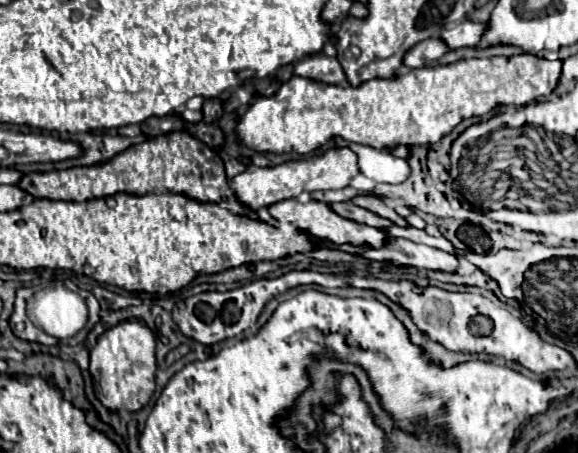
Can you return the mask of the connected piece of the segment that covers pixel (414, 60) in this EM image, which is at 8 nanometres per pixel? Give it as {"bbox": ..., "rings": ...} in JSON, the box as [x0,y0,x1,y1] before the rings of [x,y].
{"bbox":[403,39,449,69],"rings":[[[425,39],[421,43],[417,43],[415,47],[411,47],[411,51],[407,51],[407,55],[403,57],[403,65],[415,69],[415,67],[425,67],[431,65],[435,61],[439,61],[445,53],[449,51],[449,47],[439,41],[439,39]]]}

